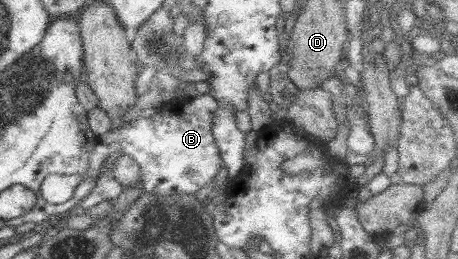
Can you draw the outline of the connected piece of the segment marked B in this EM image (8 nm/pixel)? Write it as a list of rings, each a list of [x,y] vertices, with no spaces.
[[[208,94],[193,95],[193,98],[176,97],[170,105],[162,108],[161,116],[140,117],[130,123],[122,123],[98,137],[98,145],[89,154],[86,175],[49,173],[39,187],[41,197],[53,204],[70,200],[79,182],[85,176],[97,179],[105,158],[118,151],[133,158],[140,167],[143,193],[155,198],[171,198],[175,194],[193,195],[213,181],[223,164],[212,134],[213,118],[218,109],[219,104]]]

